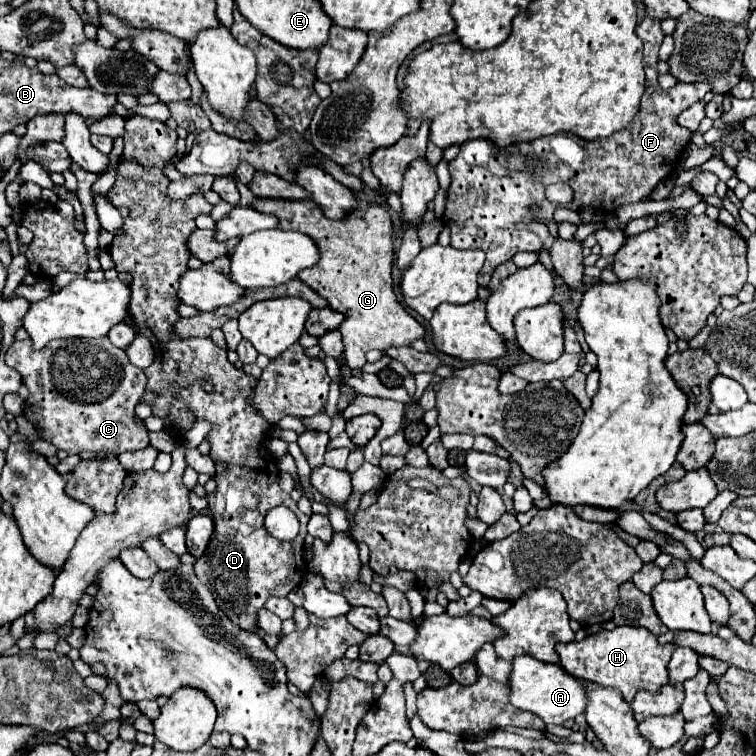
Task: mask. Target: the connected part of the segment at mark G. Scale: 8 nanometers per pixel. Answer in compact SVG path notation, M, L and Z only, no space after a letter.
M259 197L253 209L261 213L275 215L279 219L279 229L293 229L307 237L311 237L319 249L319 261L297 273L307 287L325 297L329 309L345 315L339 331L343 335L345 345L345 363L351 369L363 367L365 353L371 349L389 349L409 345L415 339L425 337L425 329L419 321L415 321L395 299L391 267L393 267L393 223L387 209L381 205L365 205L359 203L351 209L345 219L333 221L327 219L317 205L309 199L271 199Z

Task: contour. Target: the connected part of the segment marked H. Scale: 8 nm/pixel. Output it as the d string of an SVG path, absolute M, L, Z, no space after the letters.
M615 627L613 631L597 631L593 635L587 635L583 641L571 641L571 643L557 643L555 651L559 655L561 667L585 681L599 683L603 687L615 687L621 691L625 701L633 699L633 693L639 689L649 689L655 693L655 689L661 689L667 683L667 663L673 653L675 645L657 645L657 639L653 633L641 627Z

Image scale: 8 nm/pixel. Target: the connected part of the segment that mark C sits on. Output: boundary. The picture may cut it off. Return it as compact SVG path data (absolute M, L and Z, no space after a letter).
M109 337L97 339L55 339L45 349L33 351L29 341L13 341L5 353L5 363L19 371L23 385L29 389L29 397L23 405L23 415L37 429L43 441L53 443L57 449L67 451L69 455L81 451L93 453L111 453L121 455L125 451L139 451L149 445L149 431L143 423L135 421L135 405L145 393L147 377L145 373L131 365L125 351L115 347Z

